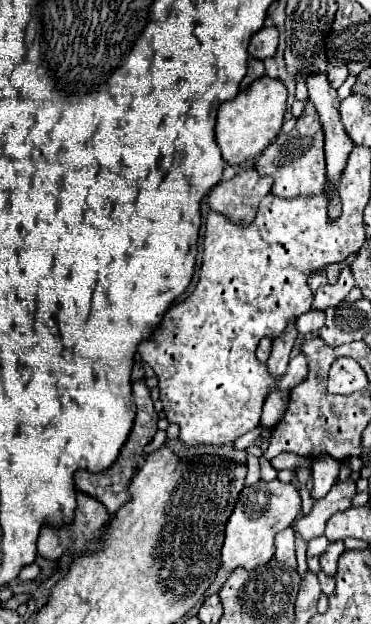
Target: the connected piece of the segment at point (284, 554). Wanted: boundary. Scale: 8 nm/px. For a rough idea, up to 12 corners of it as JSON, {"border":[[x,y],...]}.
{"border":[[292,527],[276,535],[276,559],[296,567]]}

